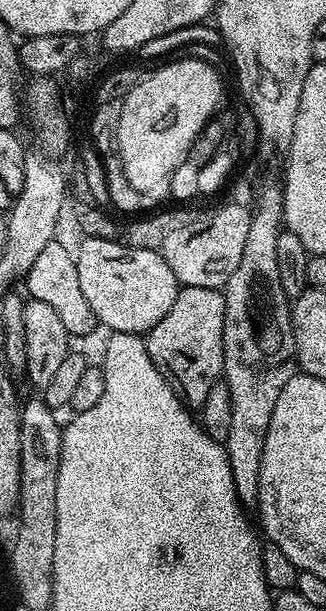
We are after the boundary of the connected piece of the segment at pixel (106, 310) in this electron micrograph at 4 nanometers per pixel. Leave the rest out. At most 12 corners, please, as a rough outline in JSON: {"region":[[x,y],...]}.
{"region":[[80,239],[79,285],[98,323],[148,334],[179,283],[161,253]]}

